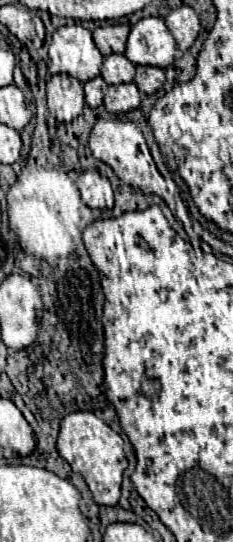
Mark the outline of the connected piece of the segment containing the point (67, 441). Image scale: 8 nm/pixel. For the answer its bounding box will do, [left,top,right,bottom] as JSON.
[57,412,128,506]

